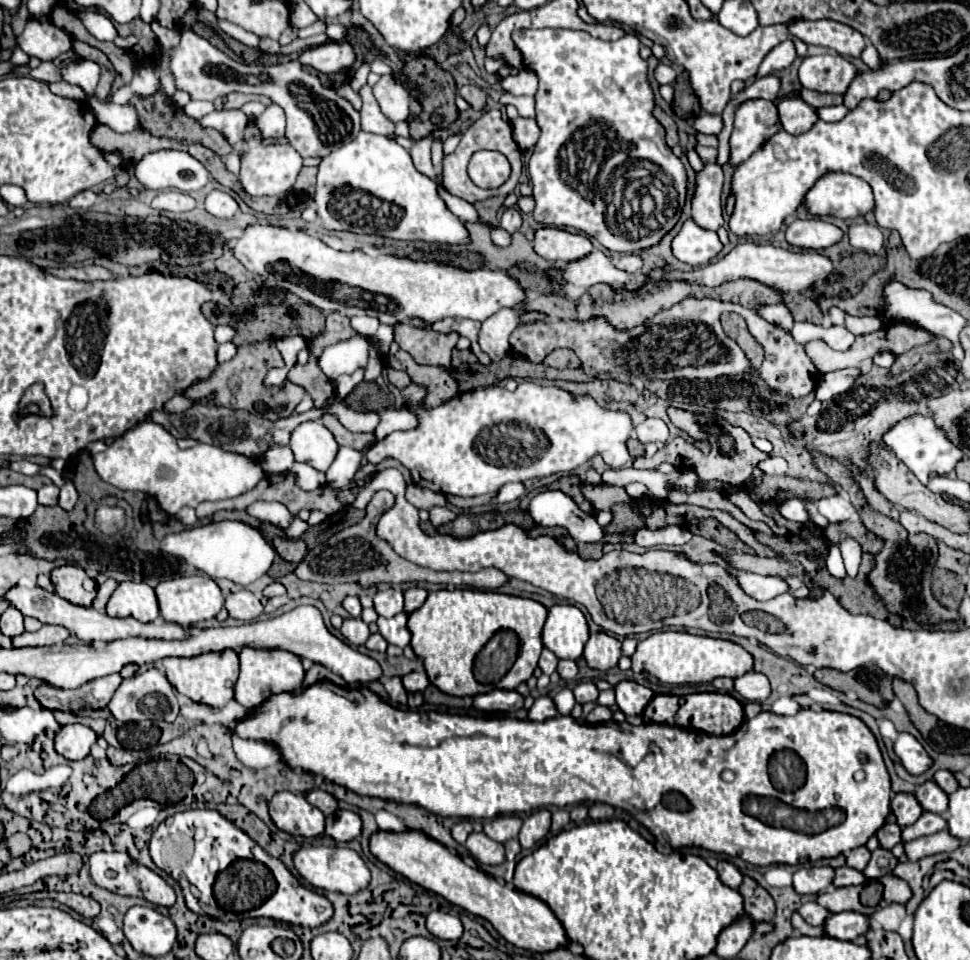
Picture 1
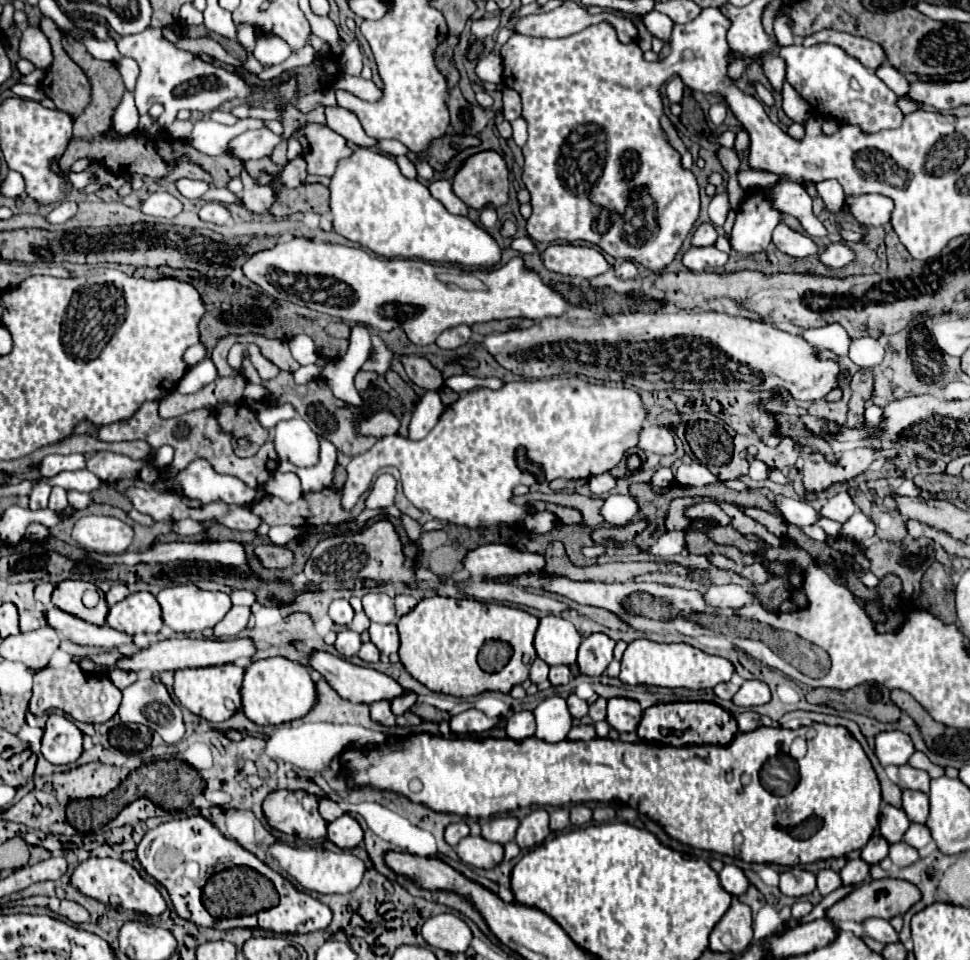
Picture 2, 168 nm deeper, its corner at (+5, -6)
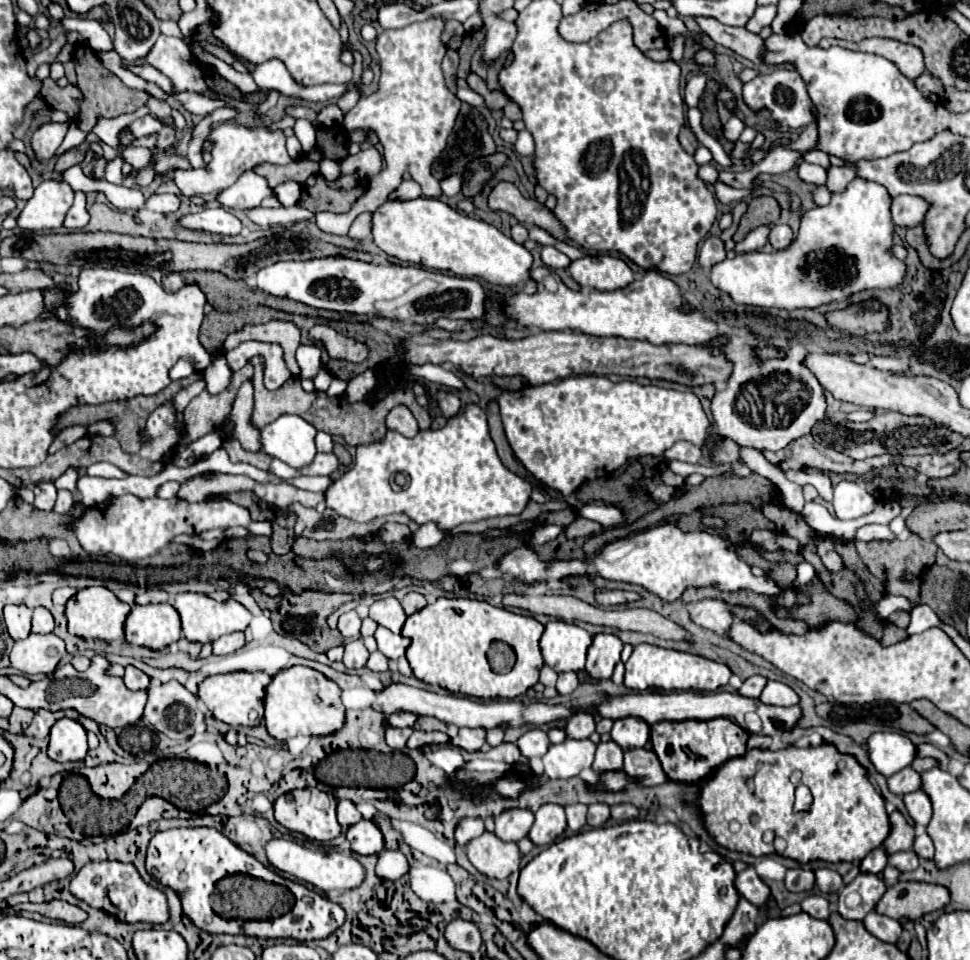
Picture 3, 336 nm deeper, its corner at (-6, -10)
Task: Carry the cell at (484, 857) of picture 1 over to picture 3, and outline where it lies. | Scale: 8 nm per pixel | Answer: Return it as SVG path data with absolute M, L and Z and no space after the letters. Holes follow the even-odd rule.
M484 832L466 846L468 860L472 866L488 878L508 878L520 870L520 852L514 842L502 842L490 832Z

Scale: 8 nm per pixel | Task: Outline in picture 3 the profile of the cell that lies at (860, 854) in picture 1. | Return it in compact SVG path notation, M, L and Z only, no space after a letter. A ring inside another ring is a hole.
M860 872L850 884L844 886L844 890L838 894L838 912L842 918L846 920L862 920L868 912L874 910L876 902L880 900L880 896L886 892L886 886L882 882L880 876L876 874L866 874L866 872ZM850 892L856 892L860 894L862 902L856 906L856 908L848 908L846 906L846 896Z

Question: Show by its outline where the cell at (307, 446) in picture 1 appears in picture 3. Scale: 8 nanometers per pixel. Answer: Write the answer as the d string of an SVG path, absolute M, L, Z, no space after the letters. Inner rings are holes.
M284 414L262 428L262 450L294 468L304 468L316 456L316 432L300 416Z

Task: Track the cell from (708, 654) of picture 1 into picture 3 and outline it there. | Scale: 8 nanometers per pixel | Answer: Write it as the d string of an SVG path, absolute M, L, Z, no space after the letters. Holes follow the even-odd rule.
M638 644L638 646L634 646L630 660L626 662L624 686L630 690L636 690L636 692L644 692L648 688L716 692L718 688L728 684L730 676L732 676L732 670L726 664L708 660L704 656L678 652L678 650L666 650L666 648L652 646L652 644Z

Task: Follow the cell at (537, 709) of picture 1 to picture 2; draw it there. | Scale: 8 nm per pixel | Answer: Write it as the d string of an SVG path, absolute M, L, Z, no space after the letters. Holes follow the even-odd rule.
M519 712L519 714L513 714L505 726L507 730L507 736L511 740L525 740L529 736L535 734L535 718L531 712Z

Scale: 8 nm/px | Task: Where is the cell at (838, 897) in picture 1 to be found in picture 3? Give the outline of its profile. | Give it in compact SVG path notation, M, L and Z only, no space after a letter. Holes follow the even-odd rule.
M898 882L884 892L874 910L904 924L908 920L918 920L928 912L940 910L948 902L950 894L944 886L922 882Z

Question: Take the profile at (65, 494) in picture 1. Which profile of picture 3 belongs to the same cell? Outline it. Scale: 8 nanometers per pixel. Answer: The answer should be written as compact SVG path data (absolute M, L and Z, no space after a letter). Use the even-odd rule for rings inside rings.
M58 490L58 500L56 500L56 506L54 506L54 512L58 514L66 514L74 504L74 498L72 498L72 492L68 490Z

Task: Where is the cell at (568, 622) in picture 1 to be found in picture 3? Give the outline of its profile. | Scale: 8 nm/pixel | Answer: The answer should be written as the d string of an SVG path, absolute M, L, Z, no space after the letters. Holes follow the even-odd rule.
M564 620L548 622L540 640L542 658L556 672L582 670L590 644L592 636L584 628Z

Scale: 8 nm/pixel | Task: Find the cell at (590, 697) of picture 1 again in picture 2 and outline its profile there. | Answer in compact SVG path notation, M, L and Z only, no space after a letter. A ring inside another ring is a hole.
M571 694L571 696L567 698L567 708L569 708L569 714L571 714L573 718L583 718L583 716L587 714L587 702L581 700L581 698L577 698L575 694Z

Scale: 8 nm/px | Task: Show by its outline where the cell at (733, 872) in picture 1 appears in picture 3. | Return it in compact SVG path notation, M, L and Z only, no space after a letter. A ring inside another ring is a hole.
M748 866L736 876L736 890L754 906L762 906L770 896L770 888L764 884L764 880L756 874L752 866Z

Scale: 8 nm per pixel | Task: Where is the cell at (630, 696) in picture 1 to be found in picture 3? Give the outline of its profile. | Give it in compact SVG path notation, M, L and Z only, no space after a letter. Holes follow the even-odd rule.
M628 716L614 722L614 728L610 732L612 740L626 748L642 748L650 738L650 726L644 724L644 720Z

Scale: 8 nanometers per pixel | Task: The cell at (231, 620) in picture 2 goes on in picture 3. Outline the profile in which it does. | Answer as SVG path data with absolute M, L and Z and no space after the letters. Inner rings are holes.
M232 632L232 634L220 636L218 640L214 640L214 654L230 654L242 648L244 644L246 644L244 632Z

